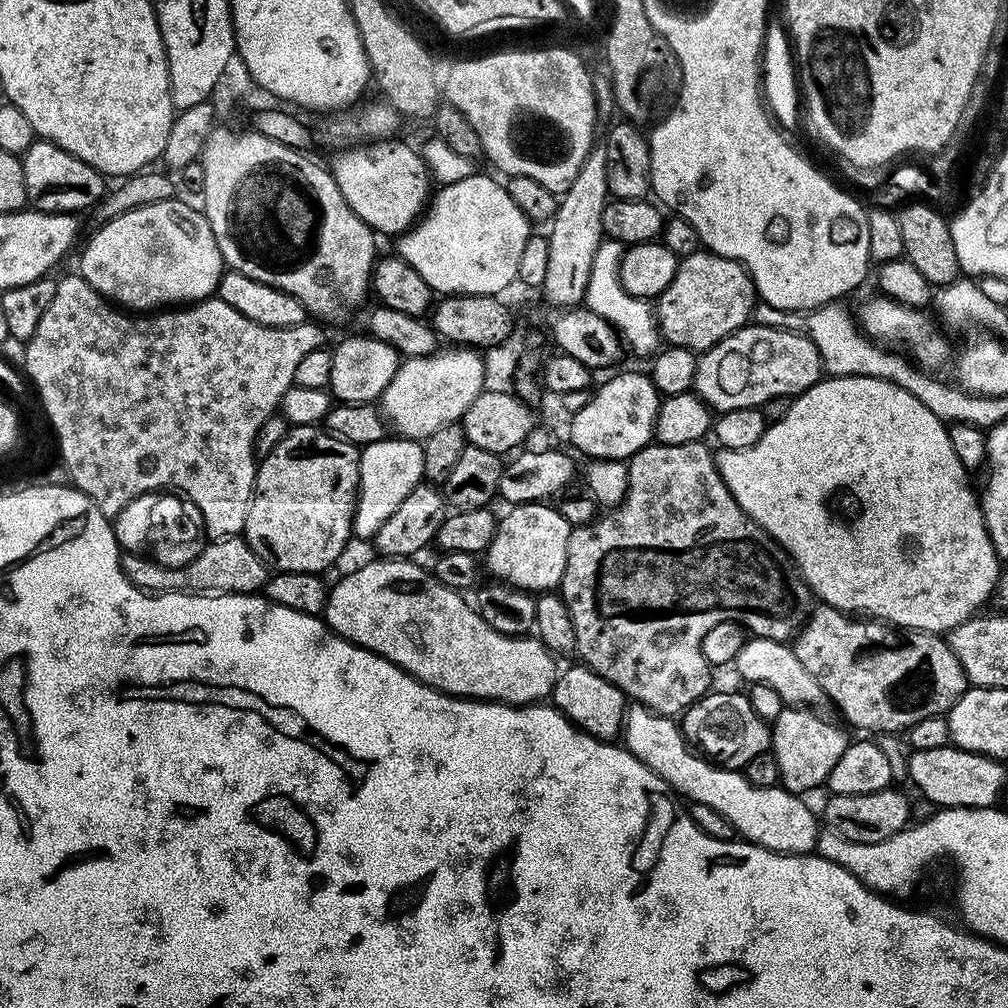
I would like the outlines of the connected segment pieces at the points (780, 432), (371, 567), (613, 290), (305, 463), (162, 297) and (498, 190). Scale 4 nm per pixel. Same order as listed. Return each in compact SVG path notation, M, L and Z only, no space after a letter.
M828 376L820 379L814 386L810 386L805 392L795 397L792 407L787 411L786 416L781 421L774 421L765 427L762 438L758 438L758 442L754 442L754 446L749 448L720 448L715 453L716 465L722 474L722 478L726 482L726 486L730 490L730 494L734 494L734 498L738 502L738 506L742 506L750 519L753 520L759 528L766 530L772 539L780 543L780 547L784 549L787 555L792 557L792 561L796 563L800 570L801 576L812 589L817 597L820 596L825 605L830 608L837 608L839 612L849 614L859 614L864 618L873 618L877 616L880 620L889 620L892 624L897 624L900 630L915 630L917 632L931 632L933 634L947 634L952 629L958 627L962 622L966 622L971 616L977 615L981 611L983 604L987 605L992 598L992 591L996 588L996 583L1002 571L1002 561L996 554L996 548L992 545L992 539L988 533L988 527L984 521L984 512L980 509L977 489L972 489L972 484L968 481L970 476L969 469L964 467L964 463L958 458L958 454L954 454L954 446L950 446L950 434L946 427L945 421L939 420L934 414L930 414L930 410L926 410L926 406L922 406L922 402L918 402L918 398L914 398L914 394L910 394L902 386L891 384L889 380L882 378L870 378L869 376Z
M375 558L361 568L345 571L344 577L328 593L323 621L343 640L384 656L418 682L448 696L469 700L491 700L523 706L544 702L551 697L558 675L557 657L535 635L504 636L494 630L468 604L461 593L450 590L412 558Z
M605 238L600 241L590 266L590 282L586 286L583 303L594 314L606 318L606 322L610 322L613 328L620 333L621 341L627 347L629 344L638 355L648 358L657 351L662 337L657 329L656 318L649 301L634 298L630 294L626 294L626 290L622 290L622 282L620 281L621 255L622 246L617 240Z
M296 426L274 450L259 461L256 488L244 523L244 541L269 569L277 572L322 574L341 559L348 539L353 539L352 519L356 517L356 497L360 491L360 453L354 444L339 440L320 426Z
M180 198L158 201L131 209L101 223L80 256L79 275L105 300L128 310L160 310L165 306L188 306L207 300L219 289L226 265L220 256L214 230L199 207L191 208Z
M473 174L462 178L462 182L445 184L435 189L430 203L421 217L399 237L398 255L406 263L414 266L422 278L436 294L457 296L496 296L504 292L518 280L518 261L529 236L533 235L533 225L522 210L510 198L507 187L492 176Z

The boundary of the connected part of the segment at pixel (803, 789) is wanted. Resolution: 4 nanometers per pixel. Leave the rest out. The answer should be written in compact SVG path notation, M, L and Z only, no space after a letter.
M786 706L776 720L771 721L770 751L778 762L780 784L788 792L809 794L815 788L823 789L828 783L830 770L848 749L850 736L836 724L831 724L808 706Z

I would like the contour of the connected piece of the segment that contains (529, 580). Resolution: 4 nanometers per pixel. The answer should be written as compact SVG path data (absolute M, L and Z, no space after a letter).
M548 502L517 504L499 517L496 533L482 560L497 581L529 594L543 594L555 589L566 570L573 525L566 522L559 507Z

